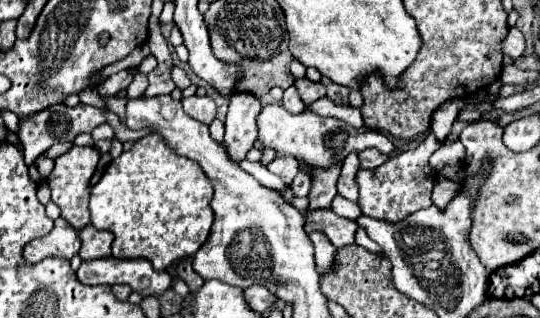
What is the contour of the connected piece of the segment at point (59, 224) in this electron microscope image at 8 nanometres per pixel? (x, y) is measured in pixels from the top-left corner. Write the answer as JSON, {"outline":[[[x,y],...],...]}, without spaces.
{"outline":[[[57,218],[55,228],[49,234],[35,238],[25,246],[23,256],[29,264],[37,264],[47,256],[59,256],[71,260],[79,252],[79,248],[81,240],[77,236],[77,230],[73,230],[71,224],[67,224],[63,218]]]}

